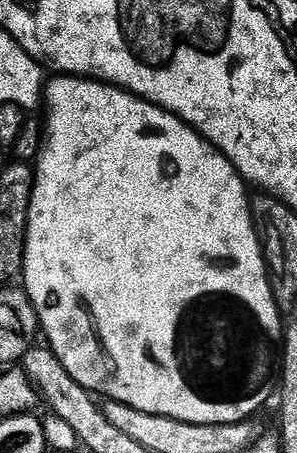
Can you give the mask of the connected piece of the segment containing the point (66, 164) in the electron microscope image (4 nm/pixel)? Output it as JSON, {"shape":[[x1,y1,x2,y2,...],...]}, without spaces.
{"shape":[[58,74,57,79,48,80,47,86,43,91,43,108,45,107,45,140,41,143,41,152,37,155,37,165,35,163,35,174,33,176,33,194,29,196,29,217,25,228,25,258,23,260,23,290,29,297,29,302,33,304,33,311,37,314,37,323,39,327,45,330,48,346,51,348,57,360,61,362,61,366,76,381,81,388,94,396,106,395,109,399,114,399,117,403,122,403,125,409,129,411,142,411,143,413,151,413,152,415,162,415,163,417,171,417,178,419,181,415,189,415,189,423,195,425,223,425,225,422,217,417,217,413,209,413,209,405,202,399,181,399,181,391,173,391,173,383,165,383,167,373,173,373,173,369,177,369,176,365,170,364,170,353,173,351,173,329,172,323,181,312,181,303,192,296,204,297,211,289,228,289,234,290,234,294,242,293,246,298,246,302,251,302,251,314,261,315,262,328,269,331,277,331,281,327,281,311,277,308,277,303,273,300,275,297,275,287,265,287,265,275,261,275,261,262,265,257,257,256,257,243,253,243,253,234,247,230,247,221,245,219,245,199,239,197,239,185,243,182,233,164,213,146,212,143,201,138,189,124,184,123,182,119,172,115,170,111,163,107,158,107,155,103,150,103,147,99,142,99,140,95,133,95,130,91,122,91,120,87,115,87,111,83,102,83,95,79,87,79,76,75]]}

